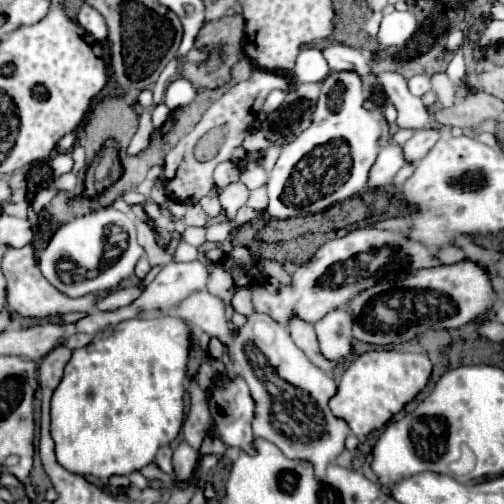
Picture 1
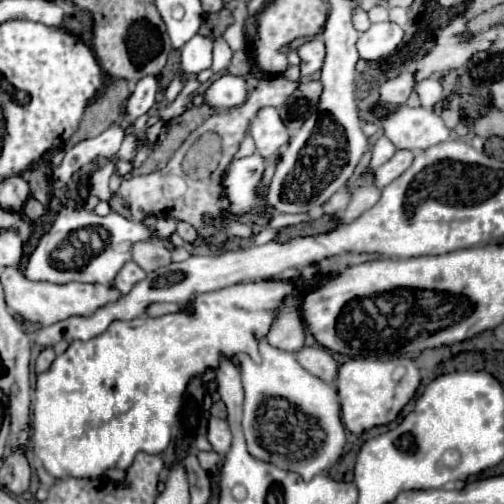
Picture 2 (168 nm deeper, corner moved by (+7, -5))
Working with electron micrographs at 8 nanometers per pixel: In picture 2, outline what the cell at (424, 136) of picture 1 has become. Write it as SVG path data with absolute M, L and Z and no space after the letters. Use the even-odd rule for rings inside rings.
M397 150L395 156L385 162L383 166L379 166L375 172L373 172L373 184L377 188L385 188L389 182L393 182L395 178L399 178L413 162L413 152L409 150Z

